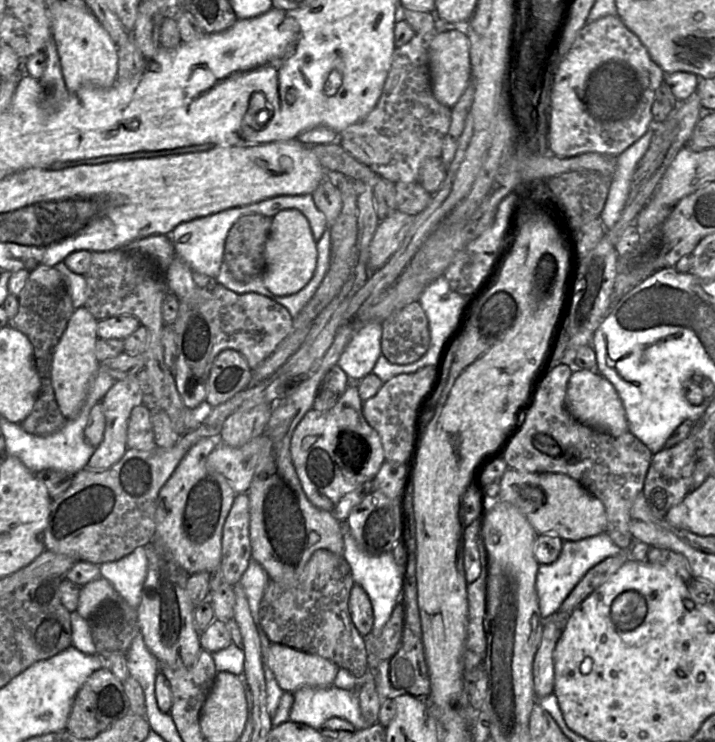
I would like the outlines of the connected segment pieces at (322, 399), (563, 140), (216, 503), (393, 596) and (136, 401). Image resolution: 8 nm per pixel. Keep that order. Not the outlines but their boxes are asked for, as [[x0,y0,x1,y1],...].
[[313,364,350,412],[548,15,664,158],[153,437,237,575],[341,520,403,638],[87,375,144,471]]

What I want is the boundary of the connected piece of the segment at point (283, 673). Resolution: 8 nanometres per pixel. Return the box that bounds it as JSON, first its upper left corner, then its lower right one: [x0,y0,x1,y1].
[268,643,340,693]

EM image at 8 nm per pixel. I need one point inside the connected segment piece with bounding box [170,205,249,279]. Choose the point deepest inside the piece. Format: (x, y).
(200, 242)

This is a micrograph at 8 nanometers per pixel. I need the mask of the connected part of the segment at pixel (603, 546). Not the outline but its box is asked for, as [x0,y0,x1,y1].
[536,532,624,620]

